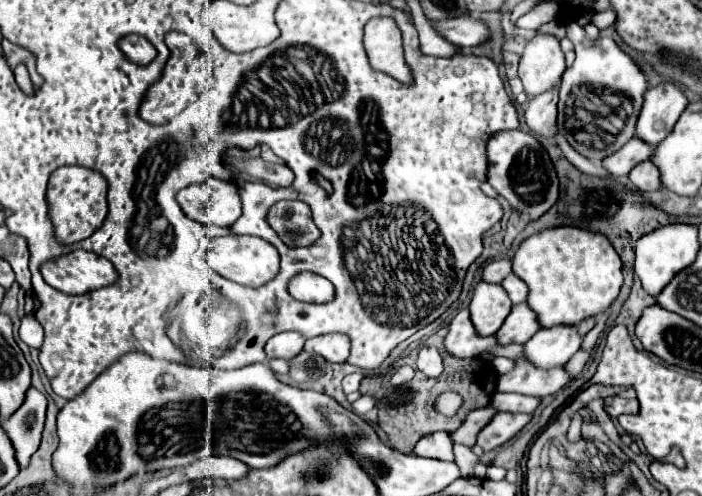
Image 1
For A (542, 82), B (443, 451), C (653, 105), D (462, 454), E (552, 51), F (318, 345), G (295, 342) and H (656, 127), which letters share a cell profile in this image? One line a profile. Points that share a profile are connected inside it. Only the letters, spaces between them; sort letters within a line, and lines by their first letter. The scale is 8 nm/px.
A E
B
C H
D
F
G

